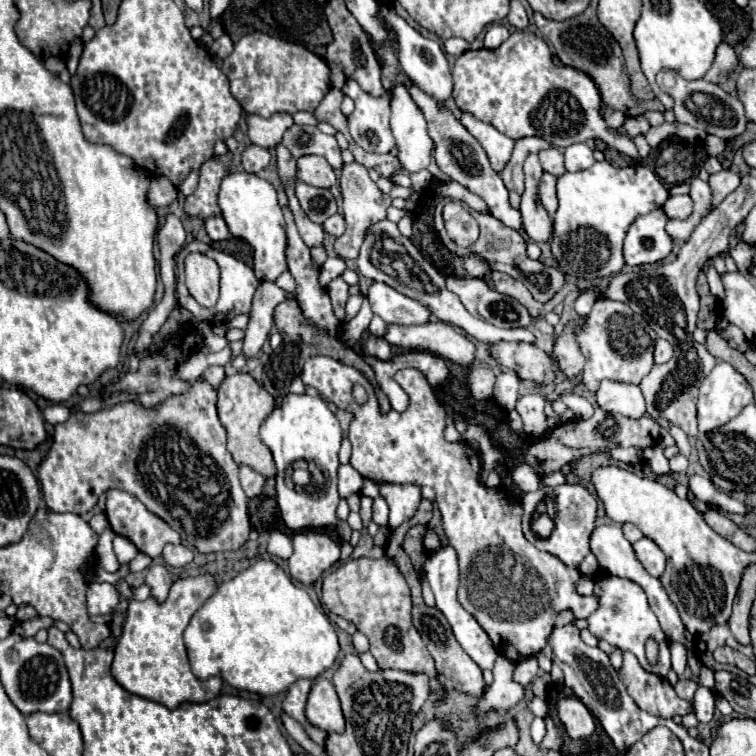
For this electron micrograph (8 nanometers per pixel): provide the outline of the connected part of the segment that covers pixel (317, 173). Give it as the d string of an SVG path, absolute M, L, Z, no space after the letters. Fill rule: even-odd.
M302 156L298 158L298 174L300 182L306 182L314 188L332 188L336 184L336 174L332 166L320 156Z

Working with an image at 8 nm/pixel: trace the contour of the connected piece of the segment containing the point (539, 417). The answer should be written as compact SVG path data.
M528 394L518 398L516 412L524 420L524 432L528 436L540 436L548 428L544 416L544 398L540 394Z

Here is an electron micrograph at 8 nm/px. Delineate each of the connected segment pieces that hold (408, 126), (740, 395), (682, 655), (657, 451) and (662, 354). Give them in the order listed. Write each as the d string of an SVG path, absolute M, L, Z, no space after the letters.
M396 86L392 92L392 134L398 146L400 170L420 172L432 160L432 140L426 132L426 120L420 108L412 102L406 86Z
M718 362L700 386L698 426L710 432L740 414L754 400L750 384L728 362Z
M672 642L670 644L670 654L672 654L672 668L678 676L684 674L686 668L686 648L680 642Z
M654 444L654 446L646 448L642 454L644 454L646 462L650 464L650 468L654 470L654 474L668 474L670 472L668 458L664 456L664 450L662 450L660 444Z
M656 340L656 350L654 350L654 362L664 364L672 358L672 344L668 340Z

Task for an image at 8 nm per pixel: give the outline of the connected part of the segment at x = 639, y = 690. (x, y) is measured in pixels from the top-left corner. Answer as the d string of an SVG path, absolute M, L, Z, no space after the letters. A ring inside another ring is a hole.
M624 652L624 666L622 666L622 680L628 688L628 694L634 698L634 702L660 718L672 718L676 714L684 716L694 712L692 704L678 698L670 682L652 672L646 672L638 658L632 652Z

